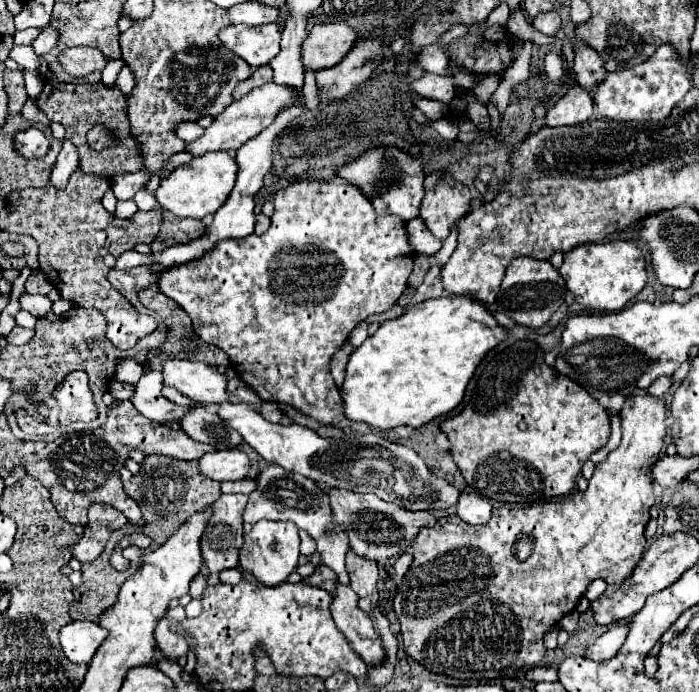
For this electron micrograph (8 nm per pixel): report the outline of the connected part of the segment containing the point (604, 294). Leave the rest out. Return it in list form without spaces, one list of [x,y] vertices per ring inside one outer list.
[[[600,242],[600,244],[578,244],[564,258],[558,270],[566,280],[576,302],[596,312],[620,312],[642,288],[646,286],[646,268],[640,248],[634,242]]]

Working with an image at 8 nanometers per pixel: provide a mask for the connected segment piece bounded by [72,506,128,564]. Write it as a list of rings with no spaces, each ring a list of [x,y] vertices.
[[[92,506],[88,518],[90,522],[82,536],[82,542],[72,548],[72,556],[82,564],[94,560],[104,550],[110,534],[128,522],[126,516],[112,506]]]

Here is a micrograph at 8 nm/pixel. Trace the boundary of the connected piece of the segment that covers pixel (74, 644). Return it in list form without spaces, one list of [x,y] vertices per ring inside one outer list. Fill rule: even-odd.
[[[74,620],[60,630],[60,644],[66,658],[74,664],[90,664],[94,652],[108,632],[96,622]]]

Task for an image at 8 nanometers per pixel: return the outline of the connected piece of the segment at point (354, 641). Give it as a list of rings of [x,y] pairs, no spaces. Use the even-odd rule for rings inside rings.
[[[336,582],[336,594],[330,610],[336,626],[350,642],[350,648],[360,654],[368,666],[378,664],[384,658],[380,638],[376,636],[370,618],[358,608],[358,596],[350,586]]]

